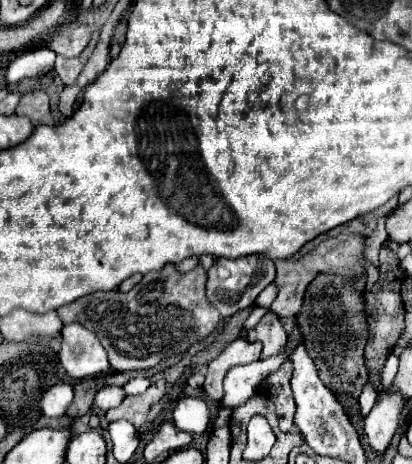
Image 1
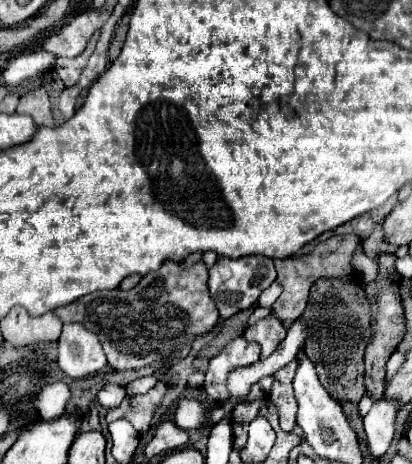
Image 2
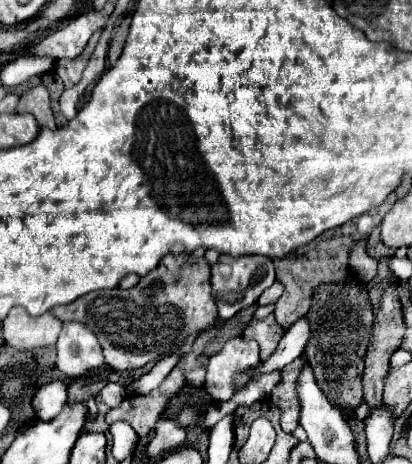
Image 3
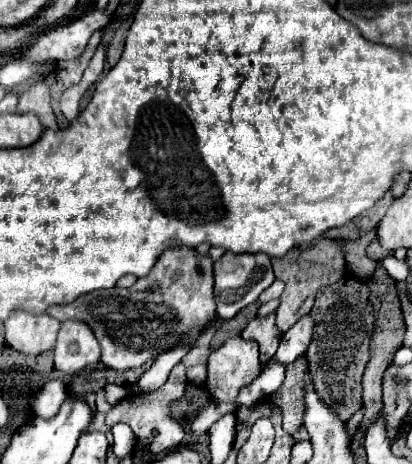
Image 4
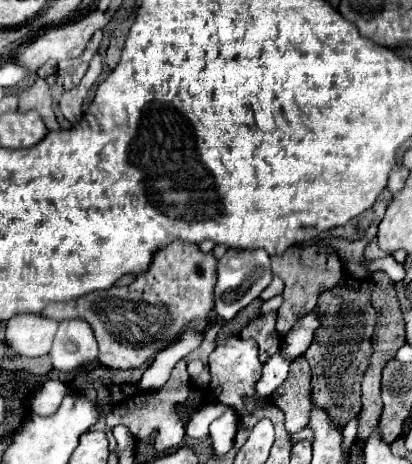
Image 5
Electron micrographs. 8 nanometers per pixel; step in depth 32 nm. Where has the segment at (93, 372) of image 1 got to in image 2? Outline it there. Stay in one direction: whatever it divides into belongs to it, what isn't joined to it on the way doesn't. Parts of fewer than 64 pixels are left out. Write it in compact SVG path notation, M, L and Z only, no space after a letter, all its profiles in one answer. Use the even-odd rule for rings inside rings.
M64 324L58 340L58 364L70 378L86 378L108 368L106 354L94 332L82 324Z

